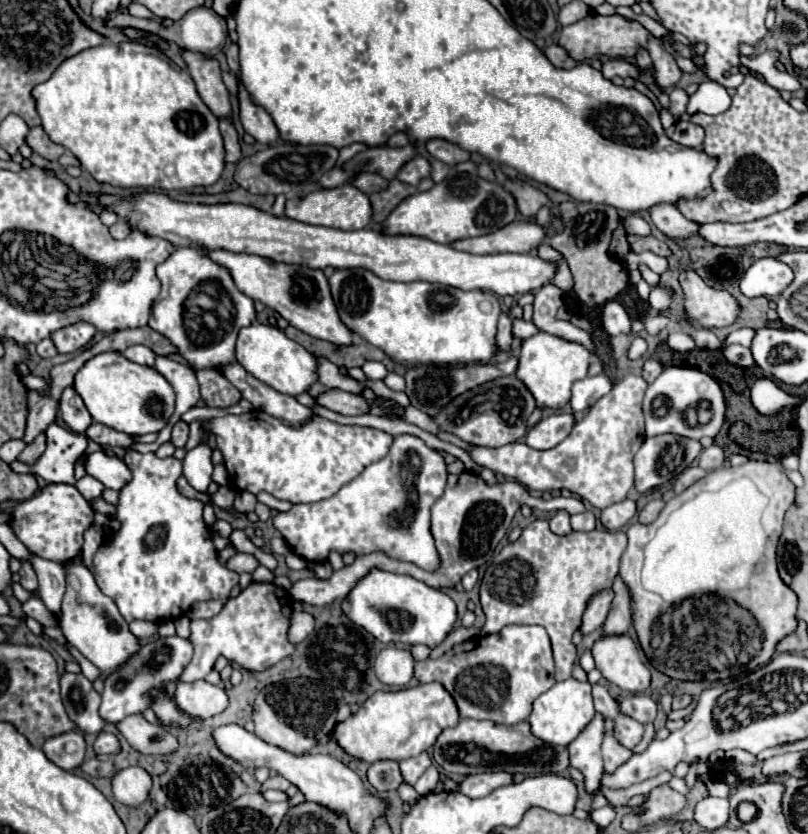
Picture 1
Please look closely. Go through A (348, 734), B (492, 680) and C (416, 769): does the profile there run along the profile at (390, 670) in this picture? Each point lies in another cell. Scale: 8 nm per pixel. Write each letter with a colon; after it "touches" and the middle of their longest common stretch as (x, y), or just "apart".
A: touches (401, 687)
B: touches (413, 671)
C: apart

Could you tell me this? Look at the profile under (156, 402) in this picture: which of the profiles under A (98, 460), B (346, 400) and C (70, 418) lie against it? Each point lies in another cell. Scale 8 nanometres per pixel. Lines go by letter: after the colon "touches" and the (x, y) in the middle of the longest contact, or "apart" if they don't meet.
A: apart
B: apart
C: touches (83, 402)

